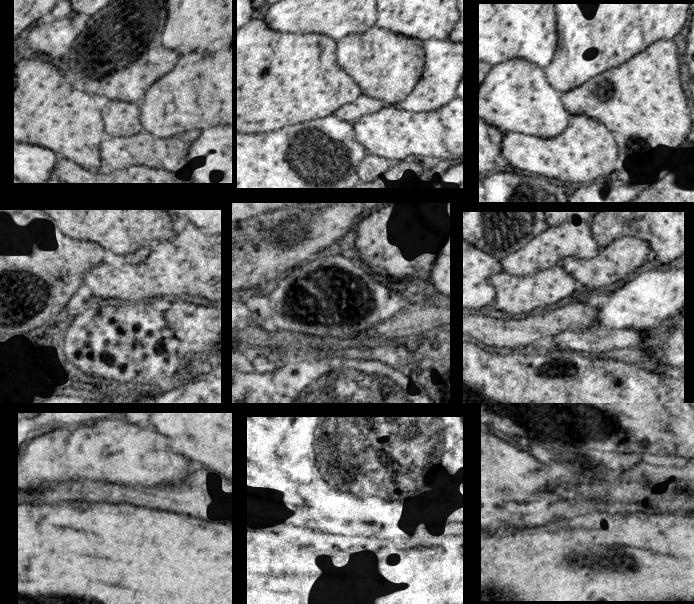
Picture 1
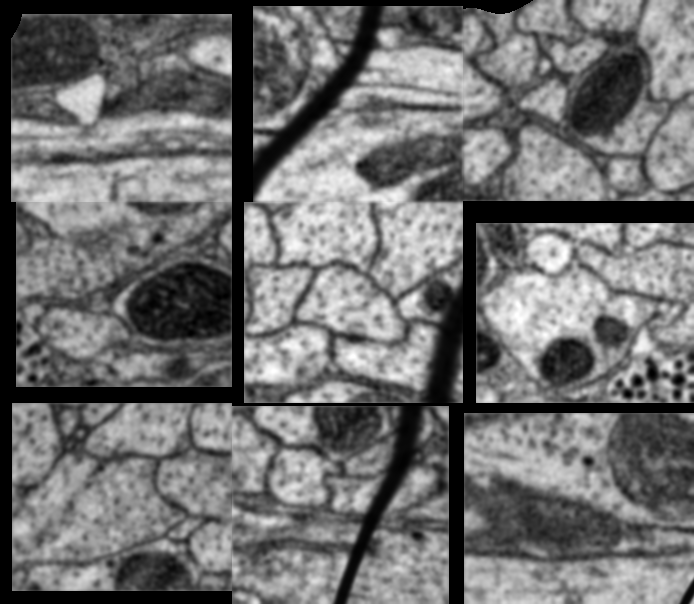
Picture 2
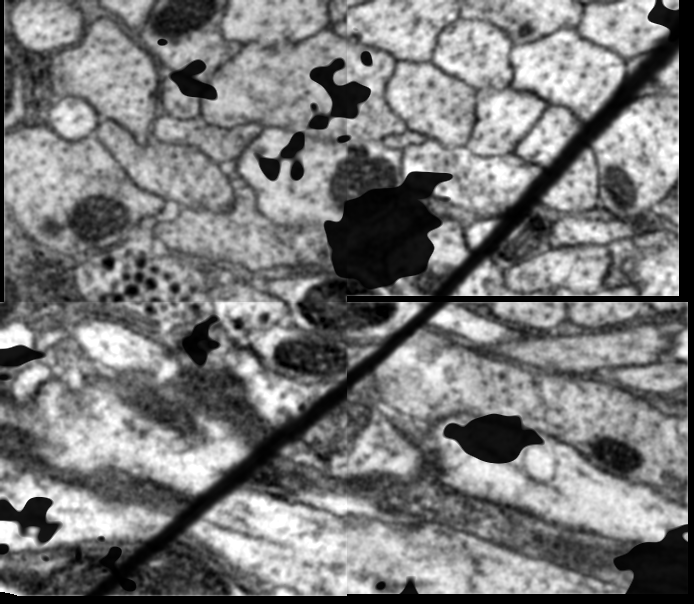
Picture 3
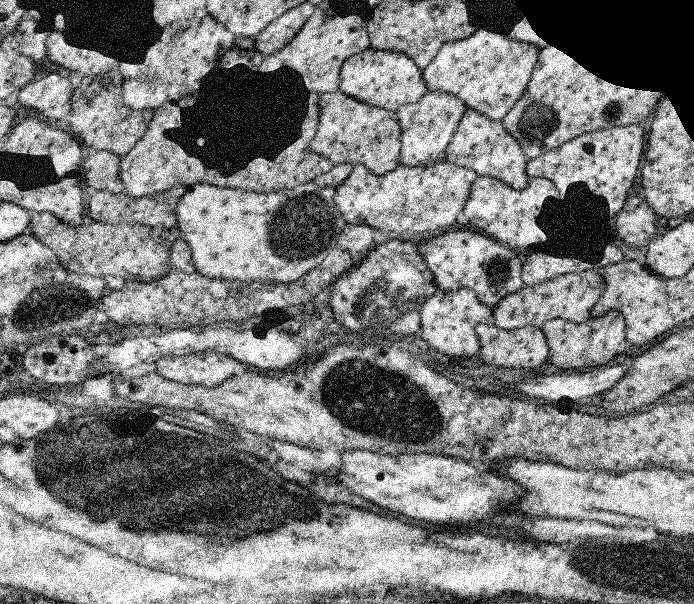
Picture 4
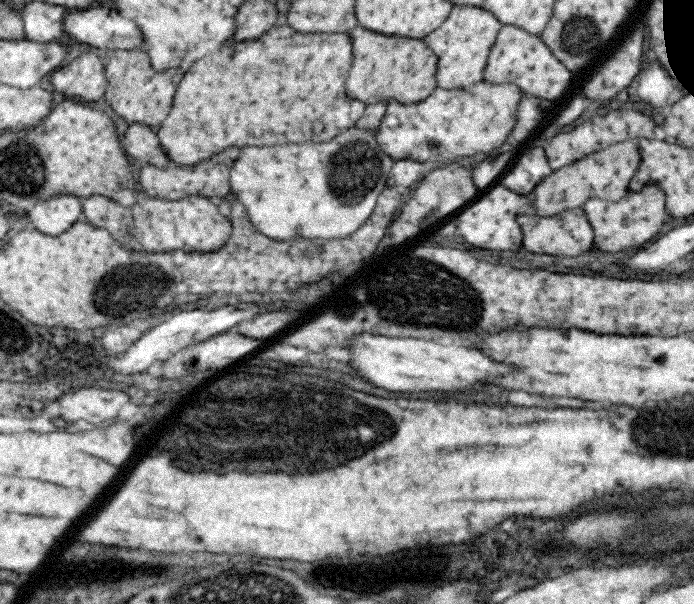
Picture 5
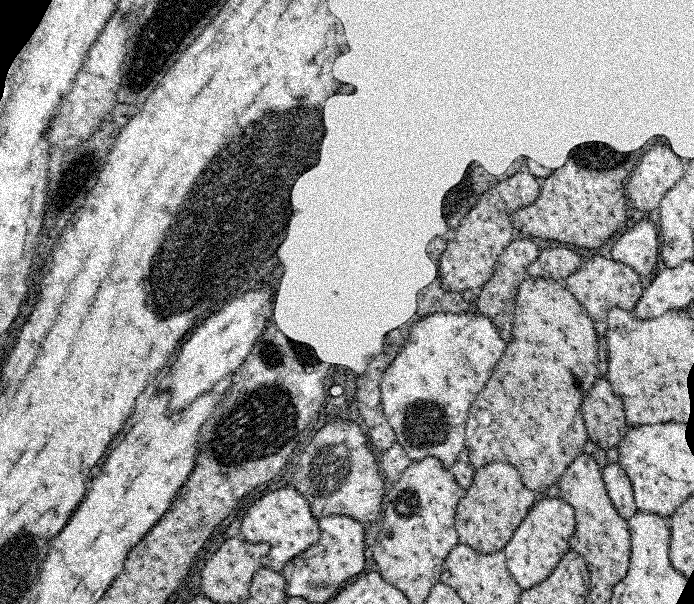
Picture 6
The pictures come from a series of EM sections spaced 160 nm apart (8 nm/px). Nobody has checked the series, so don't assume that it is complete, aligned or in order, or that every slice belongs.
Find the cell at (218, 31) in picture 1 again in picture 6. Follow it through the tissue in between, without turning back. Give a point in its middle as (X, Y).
(666, 369)

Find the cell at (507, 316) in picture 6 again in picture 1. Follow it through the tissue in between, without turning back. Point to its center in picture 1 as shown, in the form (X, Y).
(170, 155)

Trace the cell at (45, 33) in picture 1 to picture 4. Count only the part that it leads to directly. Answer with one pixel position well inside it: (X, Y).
(51, 96)

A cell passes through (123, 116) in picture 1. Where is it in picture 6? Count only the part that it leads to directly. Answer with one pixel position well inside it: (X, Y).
(556, 263)

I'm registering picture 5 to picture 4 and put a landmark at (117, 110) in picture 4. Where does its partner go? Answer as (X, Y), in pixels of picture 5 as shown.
(140, 81)

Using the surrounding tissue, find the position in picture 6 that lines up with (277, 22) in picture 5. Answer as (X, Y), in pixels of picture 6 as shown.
(592, 433)

